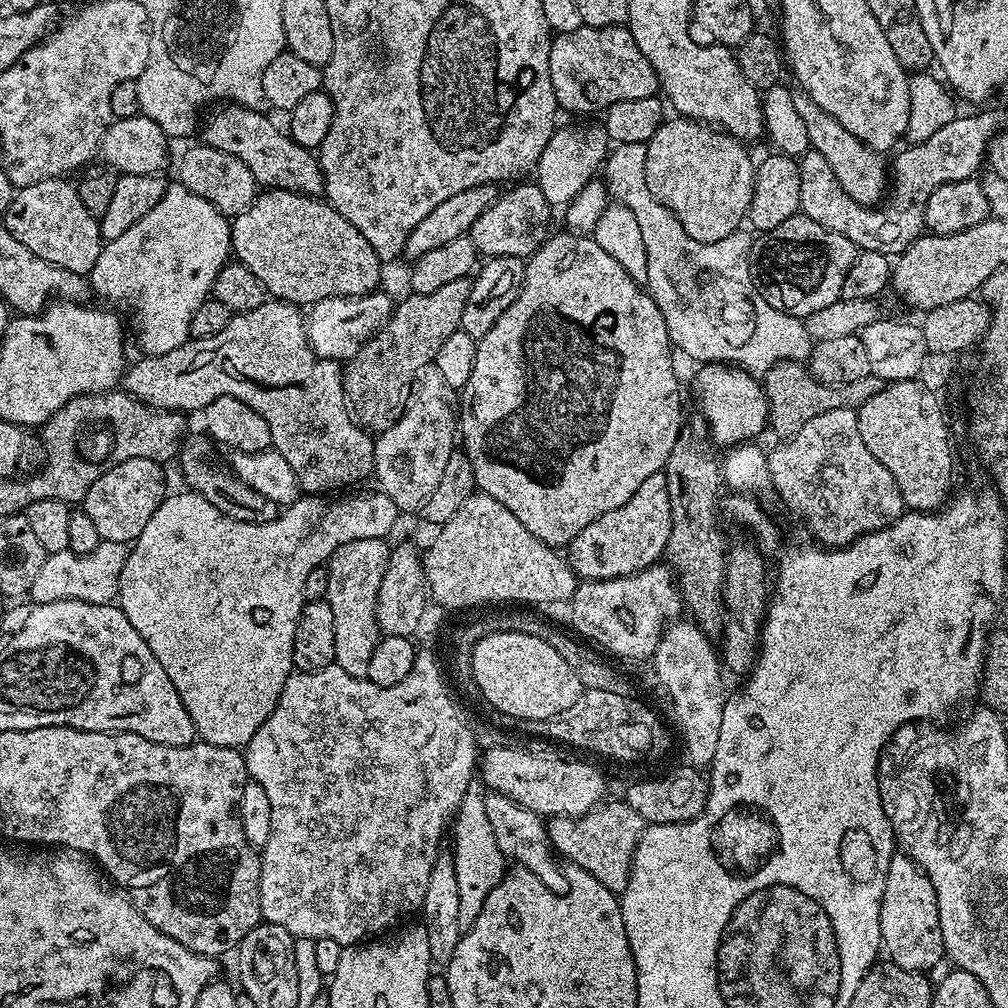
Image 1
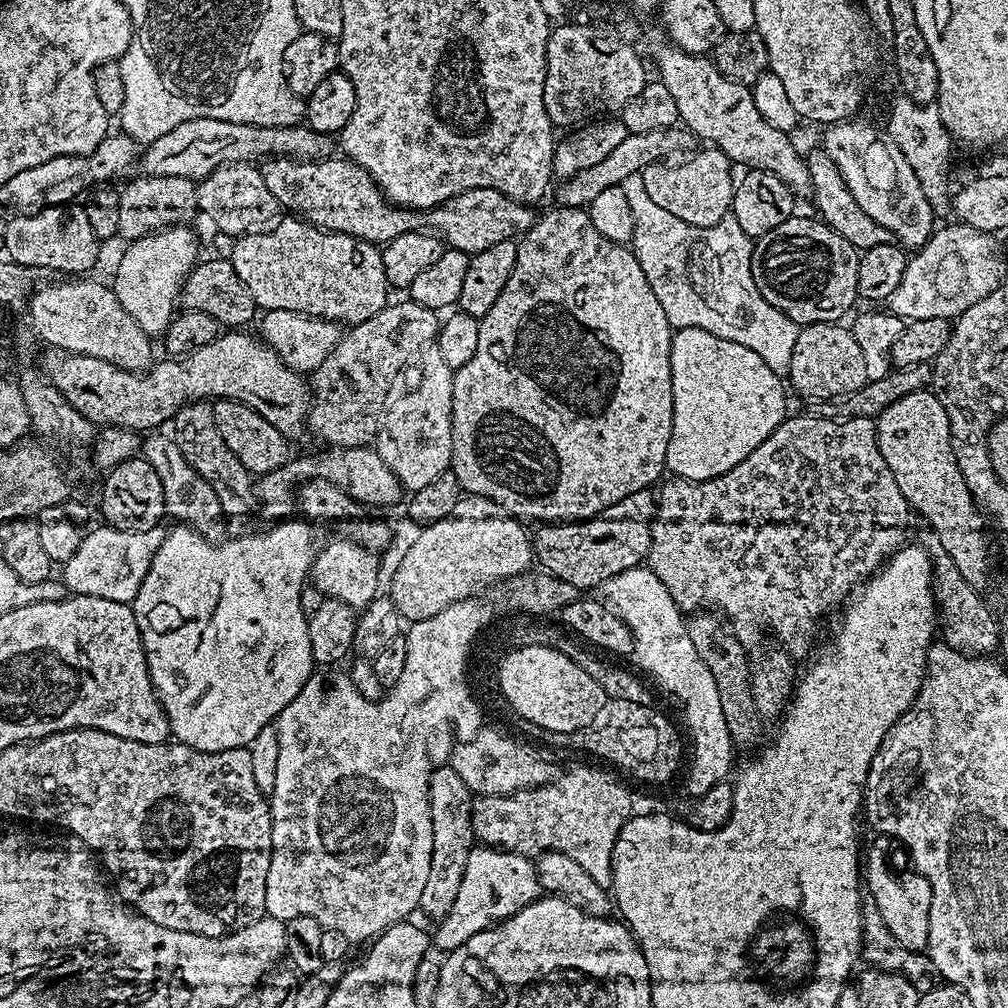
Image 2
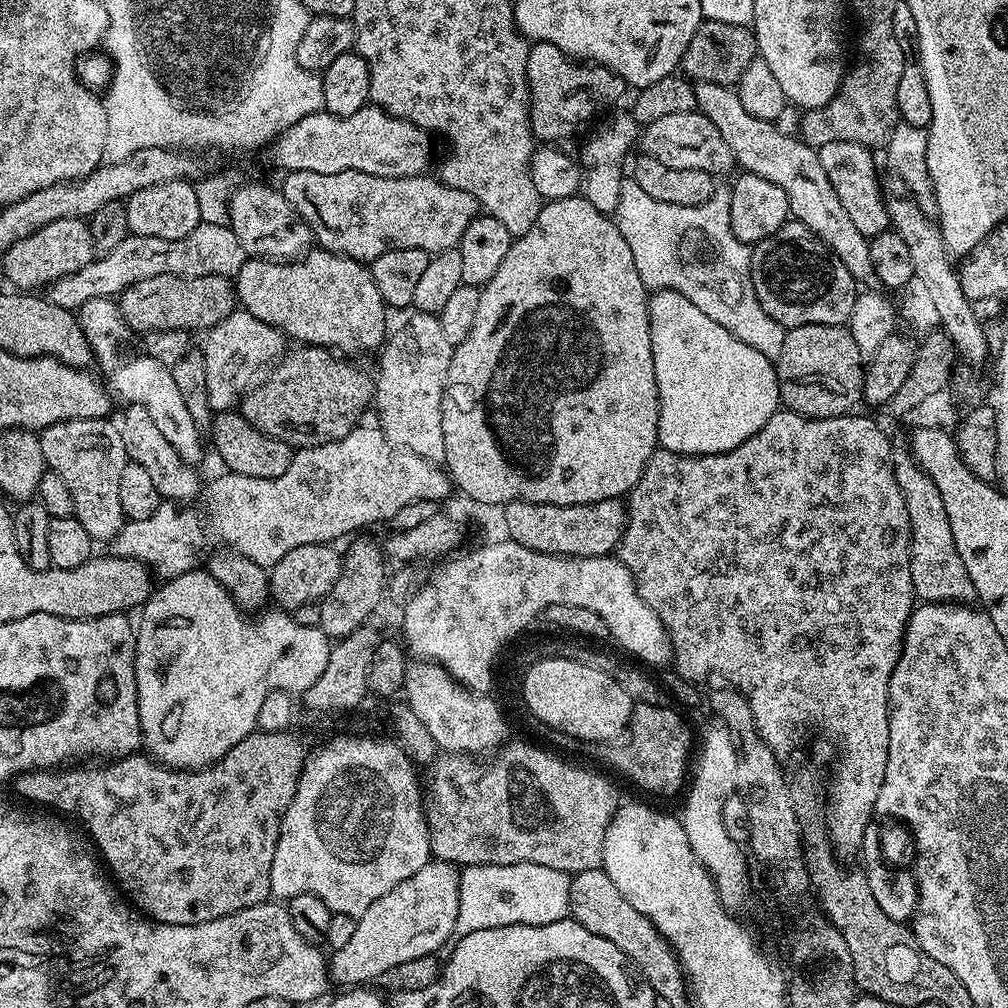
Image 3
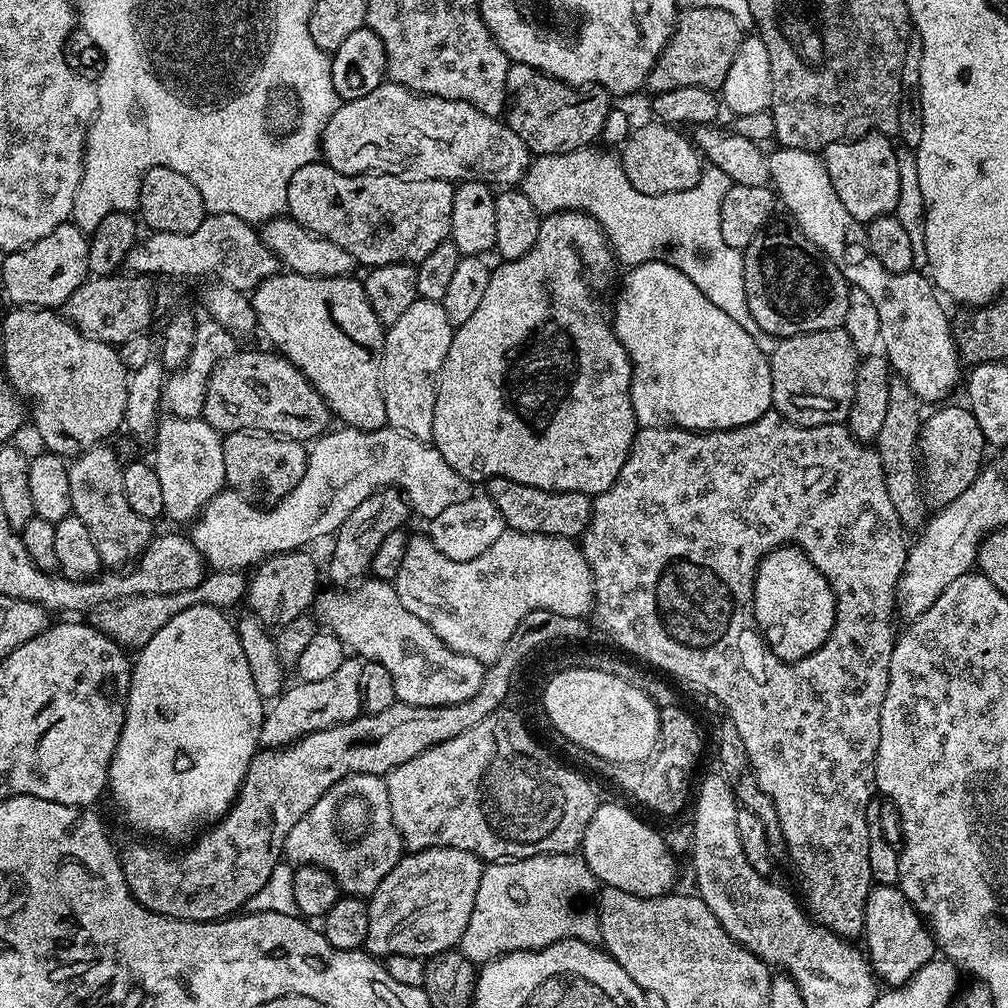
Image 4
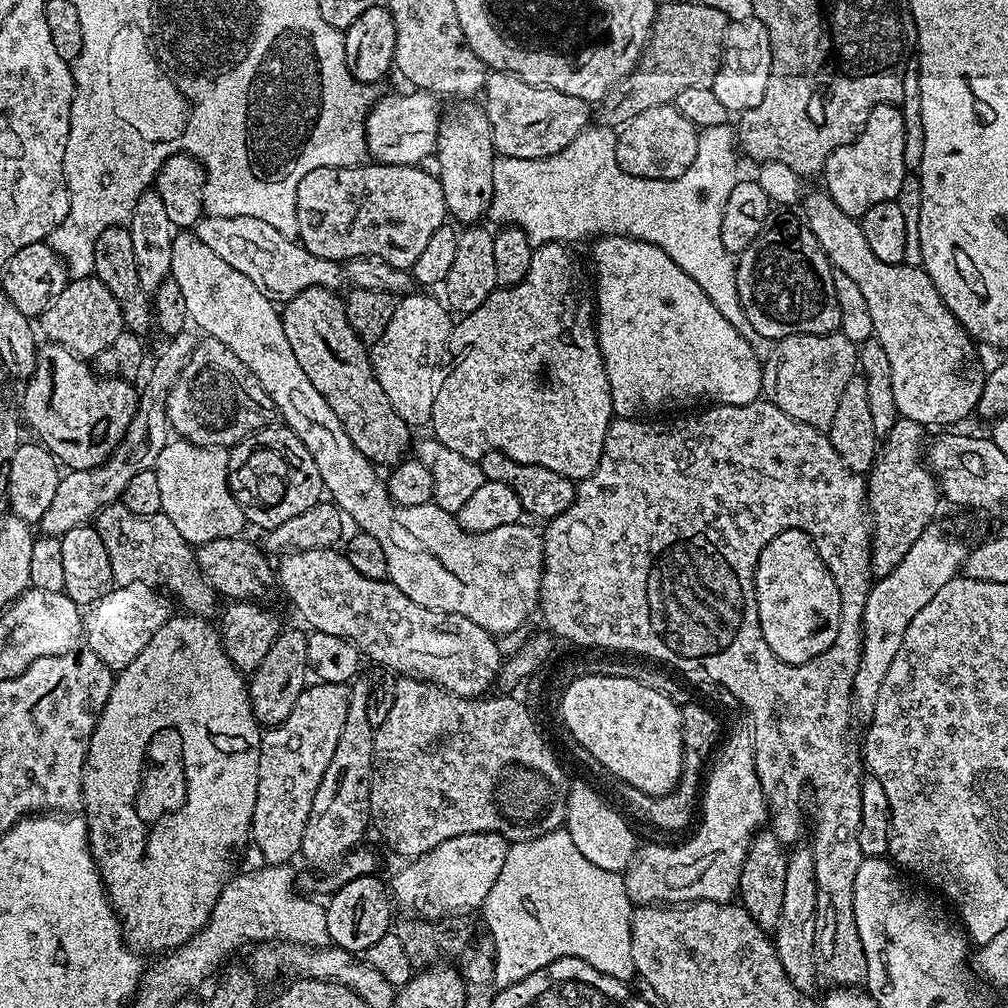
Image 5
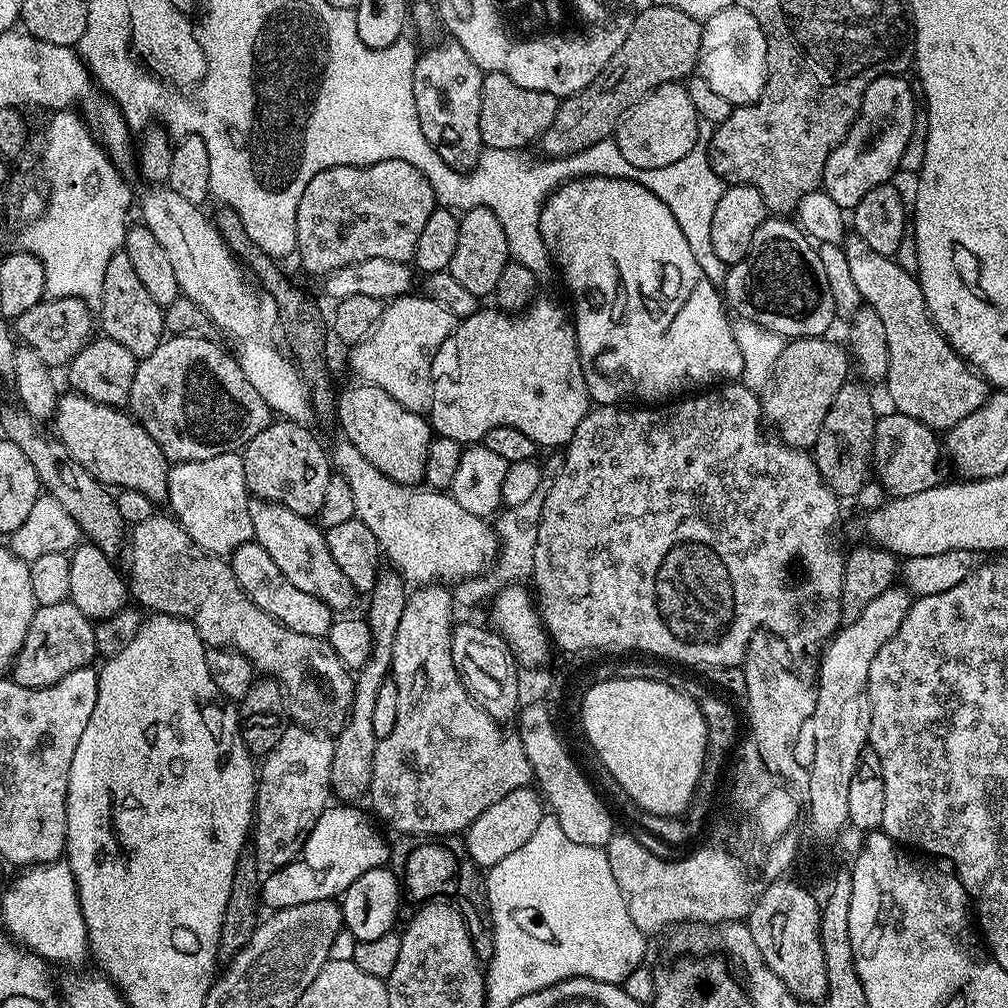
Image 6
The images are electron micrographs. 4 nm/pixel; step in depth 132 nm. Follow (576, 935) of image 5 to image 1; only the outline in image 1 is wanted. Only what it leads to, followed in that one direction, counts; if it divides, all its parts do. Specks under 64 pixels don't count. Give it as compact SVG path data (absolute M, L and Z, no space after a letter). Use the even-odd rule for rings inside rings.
M474 778L456 810L452 832L456 834L456 845L450 848L452 861L458 874L458 922L461 929L467 930L484 909L486 898L506 875L506 861L494 834L490 830L490 821L486 818L484 805L486 789L479 779Z

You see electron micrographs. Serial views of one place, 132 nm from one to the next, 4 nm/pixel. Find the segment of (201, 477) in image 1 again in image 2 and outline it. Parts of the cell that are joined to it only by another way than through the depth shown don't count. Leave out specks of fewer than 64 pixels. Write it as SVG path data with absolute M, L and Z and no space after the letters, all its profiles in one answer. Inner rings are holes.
M193 400L190 404L183 404L170 421L170 435L176 441L178 450L214 486L214 494L218 494L218 502L222 502L224 516L246 516L258 508L258 488L254 483L253 473L238 462L238 458L226 446L222 434L218 434L218 425L214 422L212 404L206 400Z

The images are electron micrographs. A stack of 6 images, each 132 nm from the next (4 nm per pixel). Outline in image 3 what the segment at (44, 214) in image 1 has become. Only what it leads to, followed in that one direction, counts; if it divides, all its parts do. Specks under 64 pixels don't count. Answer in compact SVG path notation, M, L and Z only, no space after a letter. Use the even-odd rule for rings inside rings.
M83 219L59 220L42 226L40 230L22 238L20 242L14 242L10 250L3 253L4 276L9 280L11 287L16 290L44 290L53 284L58 278L66 278L66 274L74 274L76 270L82 270L93 259L92 243L90 242L90 230Z

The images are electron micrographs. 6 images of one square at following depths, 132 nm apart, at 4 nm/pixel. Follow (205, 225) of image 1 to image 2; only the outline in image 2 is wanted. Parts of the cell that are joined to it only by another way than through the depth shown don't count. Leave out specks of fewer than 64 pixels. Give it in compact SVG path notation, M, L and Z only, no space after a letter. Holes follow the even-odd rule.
M188 226L164 228L161 232L152 232L131 241L125 248L128 249L116 264L116 277L110 280L110 287L116 293L118 302L122 302L122 310L126 310L126 314L142 326L148 337L163 337L178 311L180 287L196 267L201 255L196 236Z

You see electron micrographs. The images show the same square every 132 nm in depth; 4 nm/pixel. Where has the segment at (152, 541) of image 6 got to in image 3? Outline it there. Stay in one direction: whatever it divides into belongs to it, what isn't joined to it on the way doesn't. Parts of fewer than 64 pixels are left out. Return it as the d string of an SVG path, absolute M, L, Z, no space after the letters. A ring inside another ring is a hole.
M108 418L67 420L45 428L39 433L47 471L58 474L58 478L62 478L62 482L66 482L70 495L74 497L74 516L78 522L82 522L86 534L90 534L90 538L94 542L100 542L100 540L111 542L123 530L126 523L122 502L118 502L118 478L122 474L122 466L126 466L130 461L126 454L126 446L122 446L120 425L113 421L111 424L110 421L111 419Z

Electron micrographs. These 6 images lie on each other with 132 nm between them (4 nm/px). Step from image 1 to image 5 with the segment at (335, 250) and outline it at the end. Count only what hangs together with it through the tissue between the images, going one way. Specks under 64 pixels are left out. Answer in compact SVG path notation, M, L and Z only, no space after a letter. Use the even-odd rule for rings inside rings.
M311 288L283 305L282 319L290 350L294 350L294 358L298 358L306 378L330 402L330 410L338 414L342 430L350 434L350 442L373 464L395 466L409 455L413 429L398 418L398 410L390 406L390 398L378 386L369 345L350 326L344 300L336 295L331 288Z

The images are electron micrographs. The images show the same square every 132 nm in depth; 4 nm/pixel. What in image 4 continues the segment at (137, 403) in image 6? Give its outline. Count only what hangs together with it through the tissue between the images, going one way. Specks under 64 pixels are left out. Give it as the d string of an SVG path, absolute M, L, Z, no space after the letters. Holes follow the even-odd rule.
M237 351L214 366L204 395L202 417L221 434L259 432L311 442L329 431L328 404L288 359L275 351Z

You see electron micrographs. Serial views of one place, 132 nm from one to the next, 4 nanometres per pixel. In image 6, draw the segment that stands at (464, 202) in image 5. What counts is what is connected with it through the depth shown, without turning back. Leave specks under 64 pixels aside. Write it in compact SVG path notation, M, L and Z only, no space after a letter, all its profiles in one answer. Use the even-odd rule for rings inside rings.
M444 38L440 48L428 48L419 53L414 66L414 106L418 110L418 122L426 142L435 146L436 152L451 168L470 170L478 162L480 143L480 107L482 106L482 82L485 73L462 50L454 39Z

